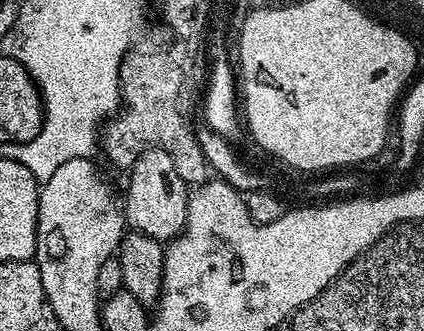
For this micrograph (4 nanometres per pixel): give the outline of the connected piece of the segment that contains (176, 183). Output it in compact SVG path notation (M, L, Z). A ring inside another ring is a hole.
M143 148L128 170L130 181L124 196L124 220L135 232L143 232L159 242L169 242L179 236L186 224L188 186L176 174L172 158L159 148Z

